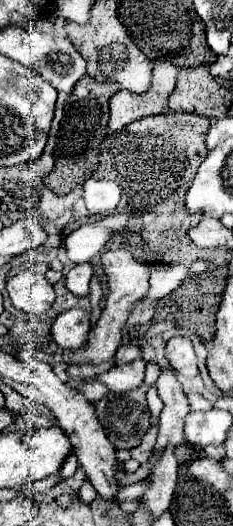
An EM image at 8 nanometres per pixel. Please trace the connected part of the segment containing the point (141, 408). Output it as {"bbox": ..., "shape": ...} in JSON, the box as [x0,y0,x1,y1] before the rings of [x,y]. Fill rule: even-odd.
{"bbox":[94,384,152,450],"shape":[[[142,384],[140,388],[124,394],[108,392],[94,404],[98,420],[114,448],[130,450],[138,446],[146,430],[152,426],[152,416],[144,396],[146,390],[148,386]]]}

